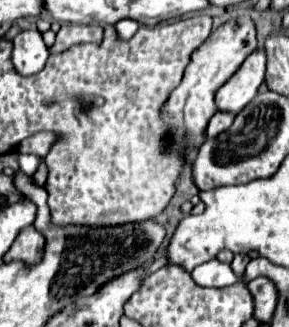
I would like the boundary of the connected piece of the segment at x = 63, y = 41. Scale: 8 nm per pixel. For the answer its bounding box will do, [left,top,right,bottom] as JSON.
[50,24,102,52]

